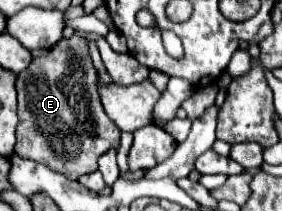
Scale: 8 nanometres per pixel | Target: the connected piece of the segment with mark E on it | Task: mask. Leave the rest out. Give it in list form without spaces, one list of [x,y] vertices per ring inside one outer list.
[[[74,35],[72,39],[60,39],[44,57],[34,59],[30,67],[18,75],[16,91],[20,119],[16,129],[16,155],[40,161],[52,171],[60,171],[66,177],[78,179],[80,175],[96,171],[100,155],[104,155],[108,149],[120,147],[120,129],[112,123],[112,119],[104,113],[104,107],[100,105],[100,97],[96,91],[96,71],[88,55],[88,43],[84,37]]]

